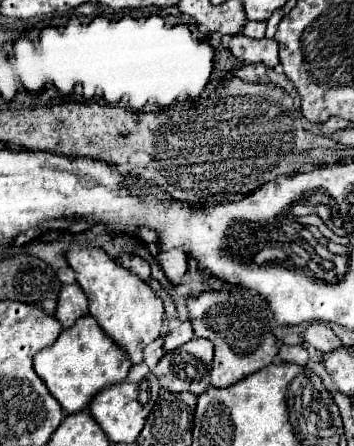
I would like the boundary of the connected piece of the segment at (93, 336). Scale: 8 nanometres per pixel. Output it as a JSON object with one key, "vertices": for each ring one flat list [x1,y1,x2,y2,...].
{"vertices":[[87,314,81,316,71,328,63,328,53,346,37,352,33,358,33,368,63,410,67,414,75,414,85,410,101,388,123,382,131,362,127,356,123,356,123,348,115,348,115,340,111,340,103,328,99,328,97,320]]}

